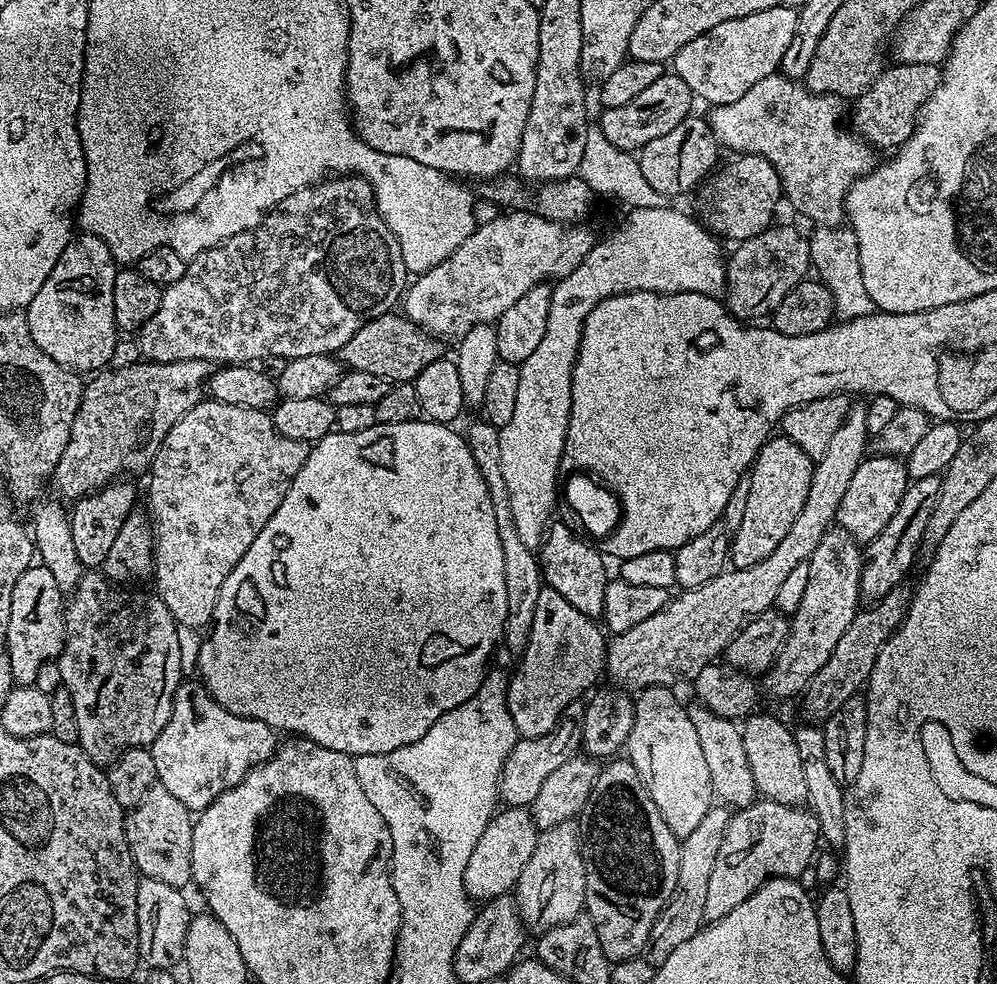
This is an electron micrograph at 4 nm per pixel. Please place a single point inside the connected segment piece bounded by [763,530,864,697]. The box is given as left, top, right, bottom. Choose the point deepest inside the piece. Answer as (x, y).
(832, 597)

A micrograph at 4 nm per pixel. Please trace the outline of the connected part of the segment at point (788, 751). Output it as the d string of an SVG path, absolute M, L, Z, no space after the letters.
M749 715L743 721L742 746L746 746L746 762L750 762L750 774L754 774L757 793L766 800L803 805L808 795L795 731L791 727L787 728L776 716L756 715Z

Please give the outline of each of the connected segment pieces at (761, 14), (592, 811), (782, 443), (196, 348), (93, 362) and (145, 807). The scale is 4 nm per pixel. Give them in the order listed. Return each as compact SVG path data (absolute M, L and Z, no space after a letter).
M771 8L746 14L746 18L721 22L714 30L706 30L706 34L694 38L694 42L686 42L686 46L678 50L674 58L676 76L690 86L697 101L705 100L705 105L736 102L754 82L778 71L786 46L794 42L796 13L794 8Z
M612 758L605 764L597 771L590 798L578 817L578 835L586 866L586 915L598 930L602 954L615 962L643 953L652 923L676 889L680 840L658 814L632 761Z
M782 434L773 435L762 446L750 469L750 498L742 514L742 526L730 536L730 564L732 568L749 568L762 558L774 554L778 542L786 538L790 526L802 514L802 505L806 503L806 493L810 490L810 478L814 461Z
M340 174L335 178L325 178L317 183L306 186L290 198L282 198L279 208L272 209L264 221L256 228L248 228L242 234L234 234L234 238L224 241L224 243L206 250L202 254L192 257L188 261L186 274L178 282L167 285L161 291L160 305L150 318L138 330L140 336L140 352L145 361L161 364L162 362L178 362L179 360L210 360L213 362L227 362L228 364L247 364L249 362L264 361L267 356L278 355L286 360L294 358L306 358L310 354L339 353L350 338L366 322L370 322L379 316L385 316L393 307L392 303L399 301L406 291L406 281L410 273L408 267L402 262L402 250L398 246L398 238L386 226L382 214L376 208L376 199L372 193L370 182L362 176L355 174Z
M81 231L73 235L66 250L62 250L62 258L58 258L54 270L50 270L50 278L42 282L42 290L34 294L26 309L30 334L34 334L34 342L38 342L38 347L46 350L46 354L50 354L54 362L81 374L95 374L107 369L113 363L111 360L116 352L118 335L114 318L114 278L117 271L118 264L112 259L110 246L106 246L102 238L89 232Z
M158 782L145 794L142 802L131 809L124 817L124 833L132 861L136 864L136 871L145 880L166 882L166 886L174 886L181 890L187 889L192 884L192 826L193 813L188 811L170 790L163 788Z

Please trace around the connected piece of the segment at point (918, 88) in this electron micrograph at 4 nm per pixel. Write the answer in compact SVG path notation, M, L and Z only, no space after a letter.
M902 64L885 67L878 78L860 96L855 97L850 108L850 124L856 135L867 140L873 149L895 150L905 144L916 129L924 103L940 85L941 69L935 64Z

